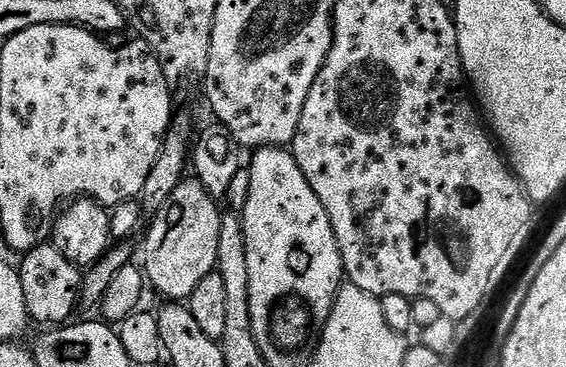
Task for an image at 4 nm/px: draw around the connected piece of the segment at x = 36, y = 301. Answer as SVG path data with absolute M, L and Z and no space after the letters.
M50 241L42 243L38 247L33 247L31 251L25 252L21 259L22 263L20 262L18 267L18 276L24 285L24 305L26 306L27 316L33 322L35 319L38 323L46 323L42 325L62 325L73 320L75 318L74 310L79 310L82 294L83 272L79 267L72 265L72 261L68 261L68 257L64 257L64 253L60 253L60 249L56 249L53 242Z

